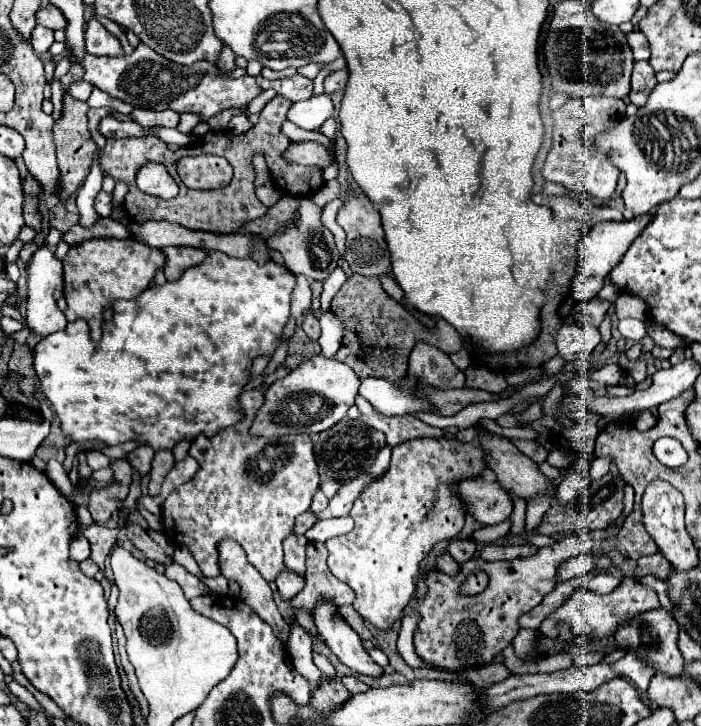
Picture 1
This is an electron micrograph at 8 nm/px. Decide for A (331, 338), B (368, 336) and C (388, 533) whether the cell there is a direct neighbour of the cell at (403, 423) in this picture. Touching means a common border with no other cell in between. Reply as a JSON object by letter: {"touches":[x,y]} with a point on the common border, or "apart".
{"A":"apart","B":"apart","C":{"touches":[420,437]}}

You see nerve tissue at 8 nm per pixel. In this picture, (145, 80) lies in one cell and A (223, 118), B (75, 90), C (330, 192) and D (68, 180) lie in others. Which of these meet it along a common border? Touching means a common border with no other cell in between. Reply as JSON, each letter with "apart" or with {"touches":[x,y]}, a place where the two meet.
{"A":{"touches":[225,109]},"B":{"touches":[88,82]},"C":"apart","D":{"touches":[82,69]}}

